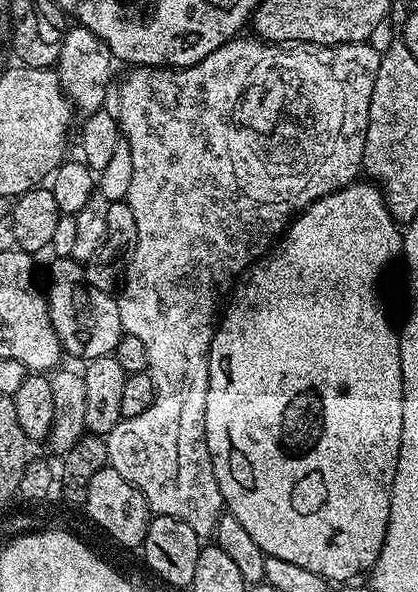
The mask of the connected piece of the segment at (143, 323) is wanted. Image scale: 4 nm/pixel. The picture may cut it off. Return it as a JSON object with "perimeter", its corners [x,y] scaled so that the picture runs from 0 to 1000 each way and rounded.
{"perimeter":[[[557,64],[536,74],[522,84],[512,84],[493,98],[476,101],[471,108],[459,108],[452,115],[416,115],[409,111],[325,111],[313,117],[316,122],[287,142],[287,171],[273,181],[275,194],[287,206],[287,221],[294,235],[301,238],[311,253],[311,267],[321,272],[321,294],[311,301],[311,321],[301,343],[311,348],[311,355],[321,355],[321,375],[330,382],[330,402],[325,404],[325,419],[316,424],[311,444],[304,448],[306,468],[297,473],[297,488],[282,493],[278,500],[278,515],[282,517],[282,530],[287,532],[287,552],[297,561],[309,561],[328,568],[340,578],[349,578],[349,605],[354,606],[354,625],[364,633],[368,645],[368,659],[373,671],[359,686],[359,693],[330,699],[330,706],[292,706],[282,713],[282,720],[273,720],[273,726],[263,726],[254,738],[258,745],[258,784],[273,794],[282,794],[282,801],[292,801],[292,807],[301,807],[301,814],[311,814],[330,829],[344,836],[344,846],[354,850],[356,860],[376,872],[404,872],[407,875],[426,875],[435,882],[445,882],[445,889],[455,889],[455,895],[464,895],[464,902],[474,902],[481,909],[498,909],[514,900],[517,885],[524,882],[531,867],[538,863],[536,843],[522,828],[522,807],[512,807],[512,787],[507,785],[507,769],[493,753],[493,666],[498,664],[498,586],[507,576],[507,563],[512,559],[512,542],[522,534],[522,520],[517,527],[517,492],[524,486],[557,485],[555,471],[581,468],[586,461],[605,451],[608,443],[620,441],[677,400],[687,383],[699,377],[703,367],[725,358],[761,334],[770,334],[780,328],[809,323],[830,311],[844,309],[864,296],[866,279],[871,275],[871,242],[876,240],[876,220],[880,218],[880,194],[885,193],[885,159],[895,159],[895,132],[904,125],[904,111],[909,110],[911,90],[897,88],[888,79],[888,73],[868,74],[789,74],[782,78],[758,78],[754,74],[730,74],[725,78],[672,78],[667,74],[646,74],[624,71],[620,66],[574,68],[577,64]]]}

